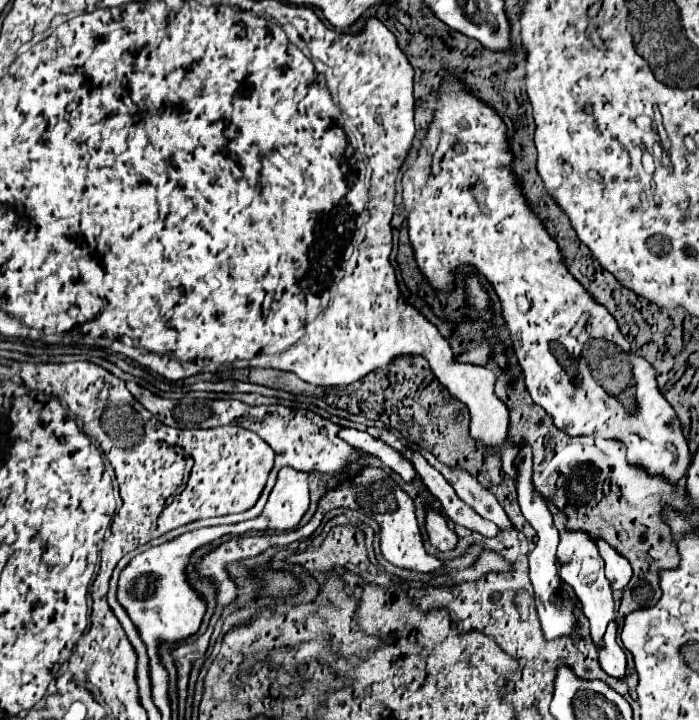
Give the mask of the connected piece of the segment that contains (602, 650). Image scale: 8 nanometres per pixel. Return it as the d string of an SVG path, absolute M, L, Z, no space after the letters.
M611 622L603 634L603 646L597 648L599 654L599 664L601 668L615 678L623 678L625 676L625 652L621 650L621 646L615 642L617 636L617 622Z

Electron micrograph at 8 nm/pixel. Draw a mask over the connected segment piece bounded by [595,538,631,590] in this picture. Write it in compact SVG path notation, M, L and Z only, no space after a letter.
M595 538L595 546L605 562L605 574L607 574L607 580L611 582L613 588L617 590L623 590L625 584L629 582L631 578L631 566L629 566L629 560L625 556L621 556L613 546L609 546L603 538Z

